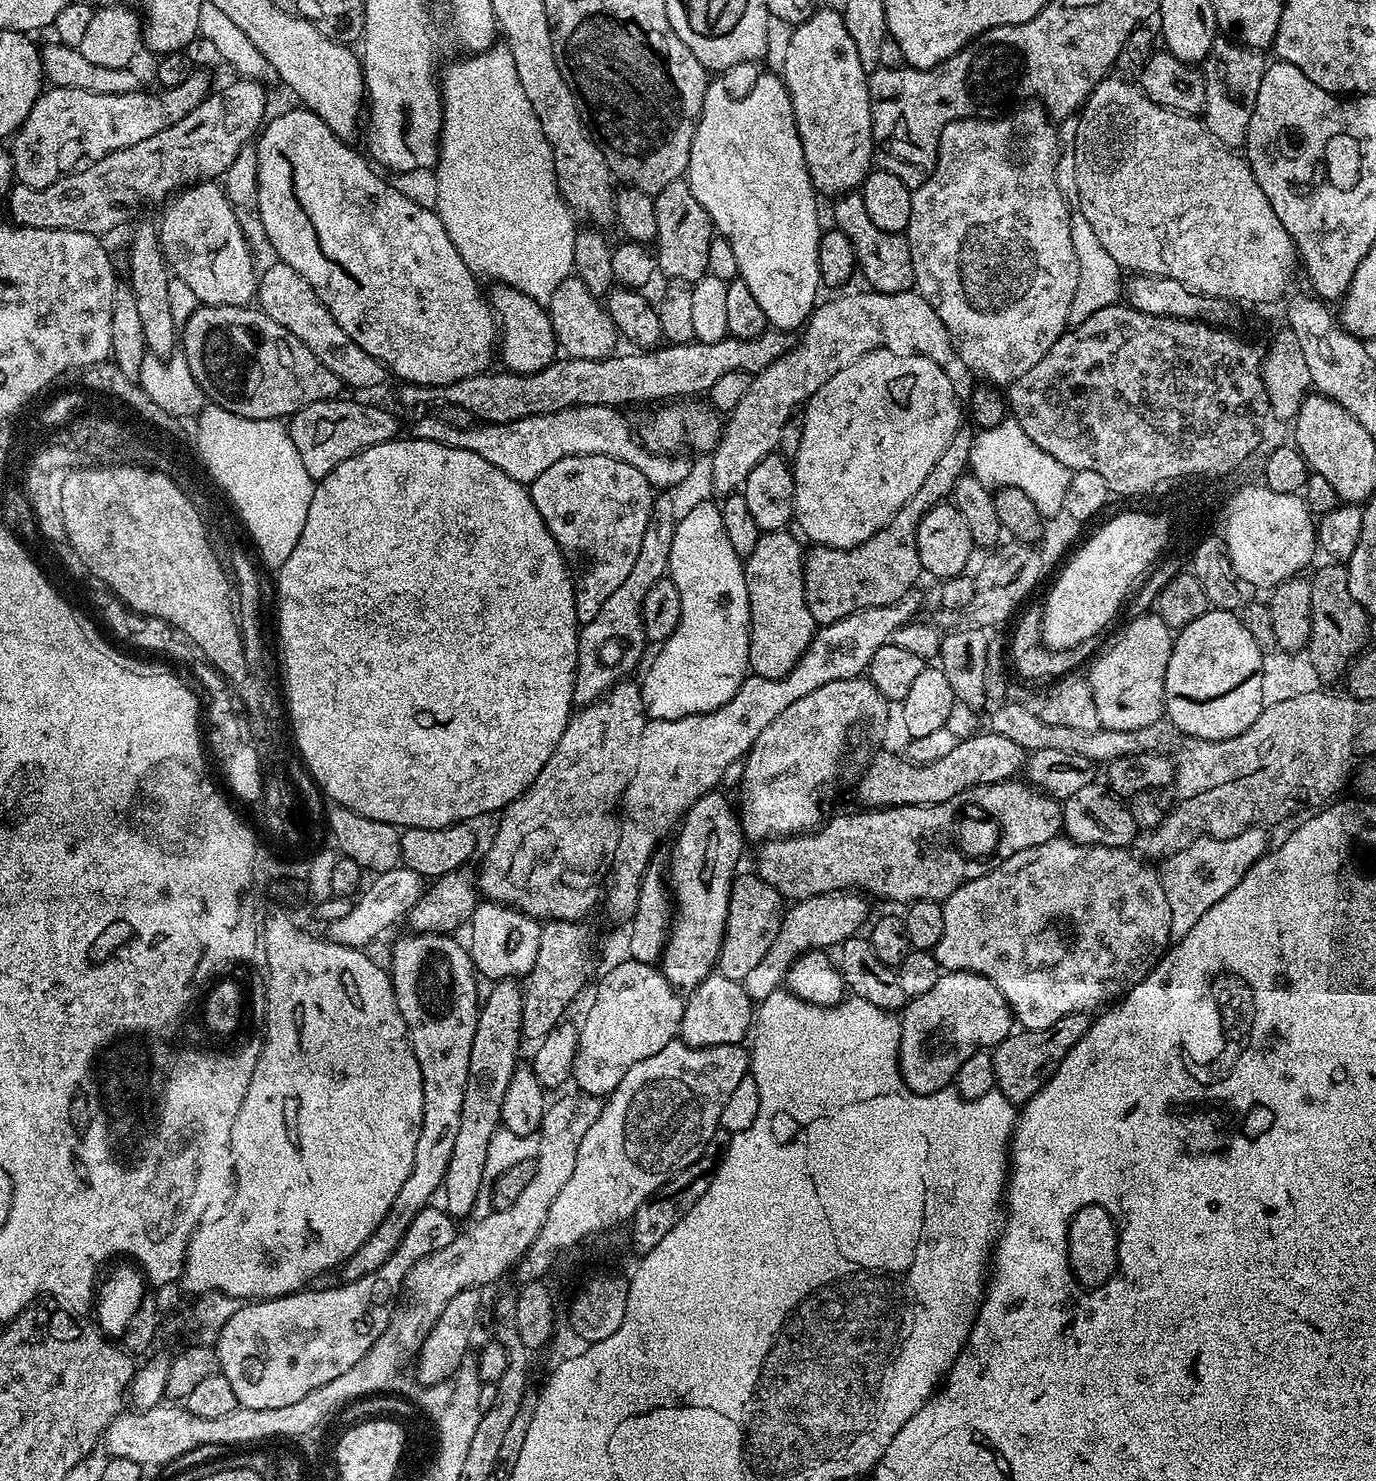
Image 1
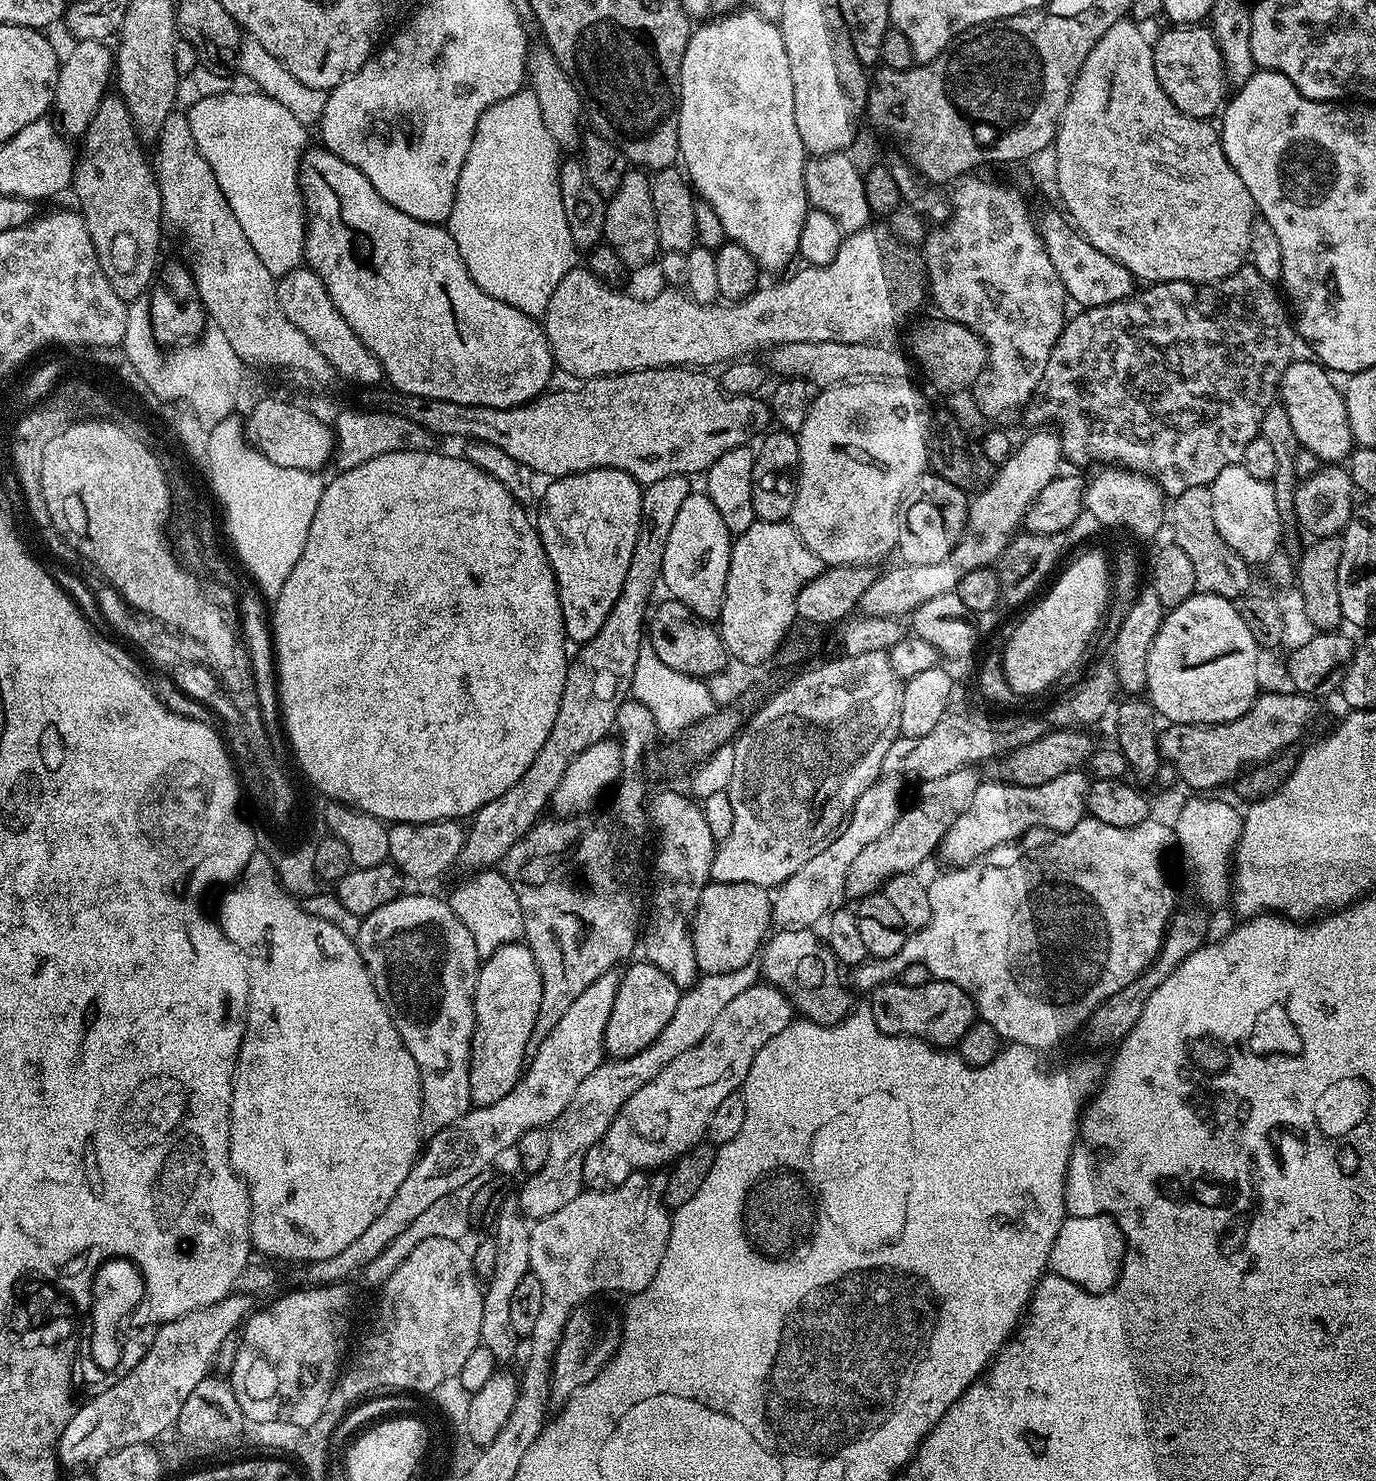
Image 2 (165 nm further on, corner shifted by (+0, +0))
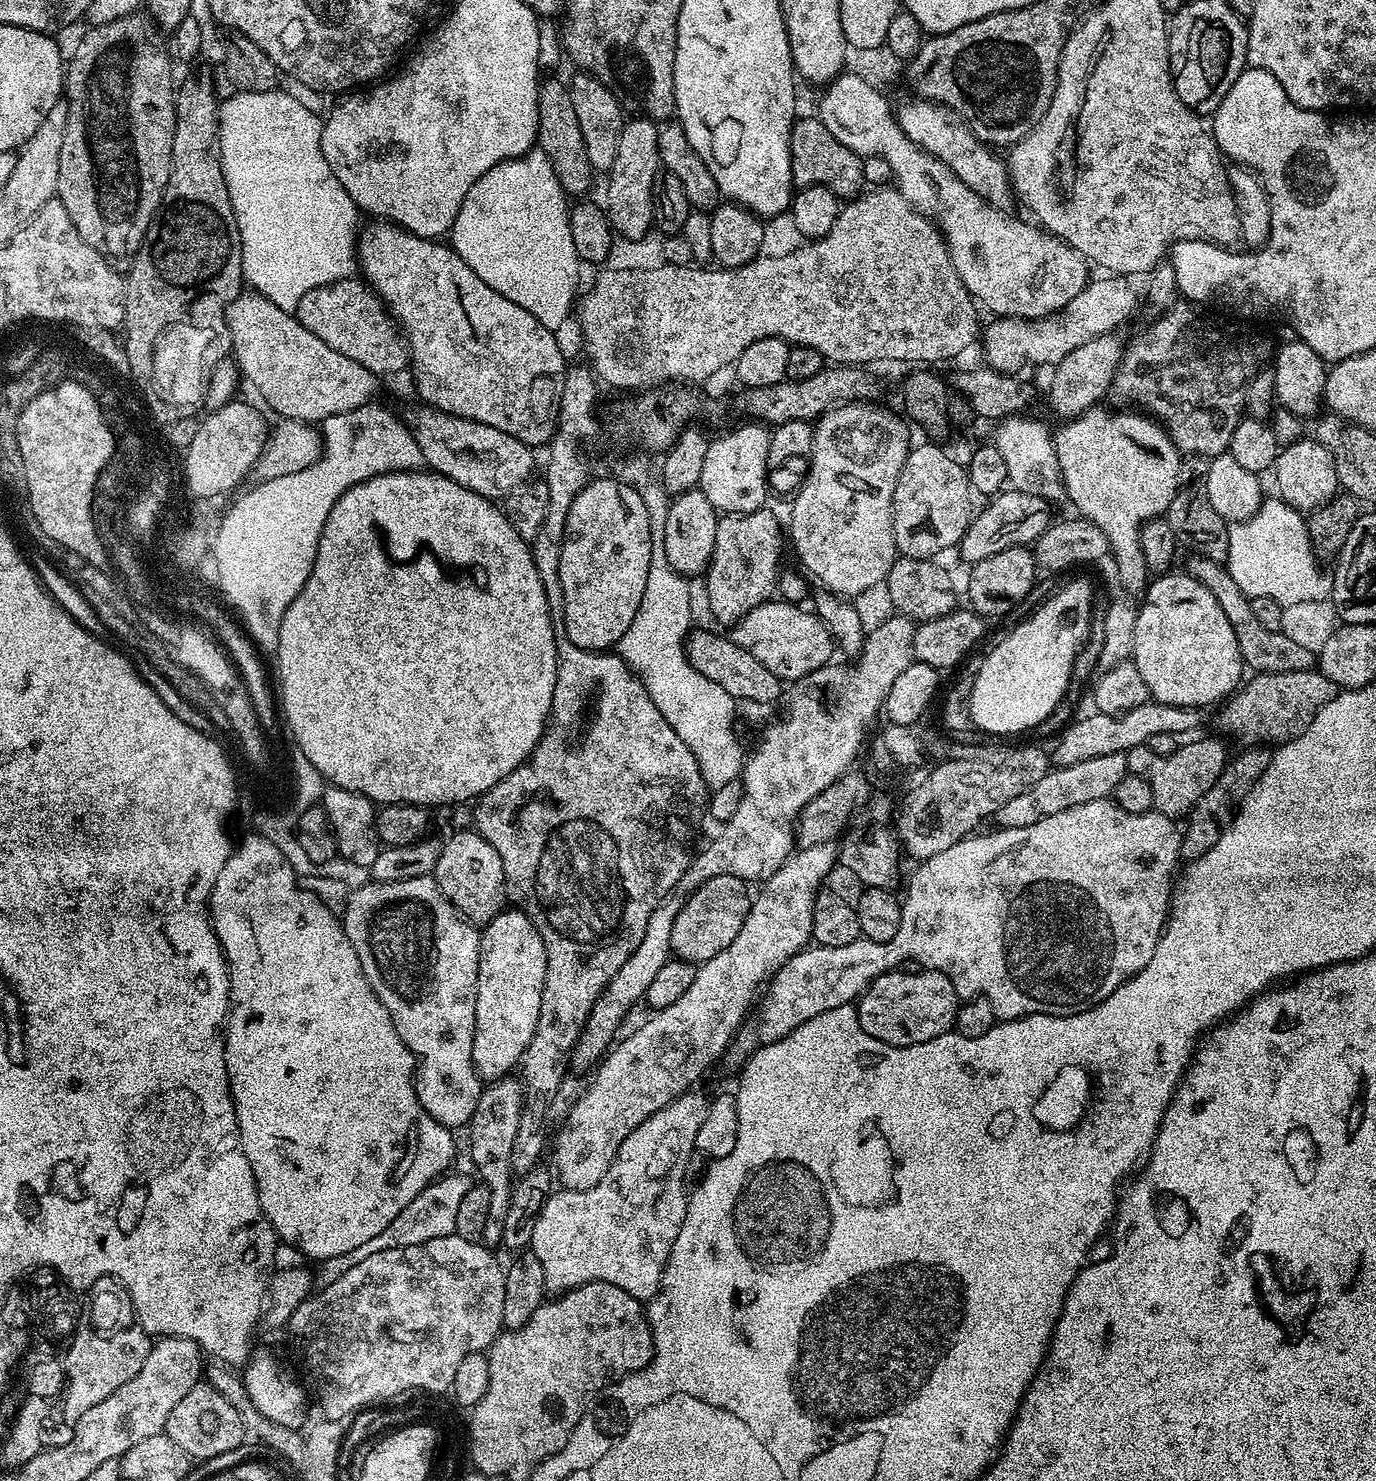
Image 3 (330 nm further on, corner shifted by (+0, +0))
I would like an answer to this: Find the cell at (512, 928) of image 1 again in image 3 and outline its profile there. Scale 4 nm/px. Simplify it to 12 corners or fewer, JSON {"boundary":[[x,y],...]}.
{"boundary":[[475,830],[441,843],[434,879],[473,926],[505,911],[502,858]]}

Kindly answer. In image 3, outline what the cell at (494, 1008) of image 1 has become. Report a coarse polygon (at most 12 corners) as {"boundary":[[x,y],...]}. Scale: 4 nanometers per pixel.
{"boundary":[[526,913],[480,932],[474,1066],[505,1079],[538,1026],[546,946]]}

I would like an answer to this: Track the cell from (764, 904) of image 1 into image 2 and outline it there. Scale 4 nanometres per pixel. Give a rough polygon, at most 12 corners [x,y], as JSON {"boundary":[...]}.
{"boundary":[[709,882],[691,917],[699,971],[753,963],[774,924],[769,889]]}

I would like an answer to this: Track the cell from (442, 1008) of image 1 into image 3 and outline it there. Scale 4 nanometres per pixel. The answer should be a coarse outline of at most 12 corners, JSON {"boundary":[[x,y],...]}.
{"boundary":[[432,876],[342,923],[434,1122],[471,1125],[480,932]]}

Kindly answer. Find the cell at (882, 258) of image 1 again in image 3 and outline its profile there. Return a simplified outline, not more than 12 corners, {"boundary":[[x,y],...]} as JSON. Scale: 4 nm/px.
{"boundary":[[815,115],[790,134],[797,189],[826,186],[841,201],[861,195],[863,159]]}

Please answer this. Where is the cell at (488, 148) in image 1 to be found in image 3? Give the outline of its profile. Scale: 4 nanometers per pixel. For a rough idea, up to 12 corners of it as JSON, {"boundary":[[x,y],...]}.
{"boundary":[[544,152],[470,186],[450,246],[560,330],[582,269]]}

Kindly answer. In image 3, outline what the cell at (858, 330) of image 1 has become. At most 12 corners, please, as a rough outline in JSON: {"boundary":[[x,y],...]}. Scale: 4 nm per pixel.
{"boundary":[[1112,274],[1039,322],[993,319],[987,367],[1055,366],[1120,330],[1136,292]]}

